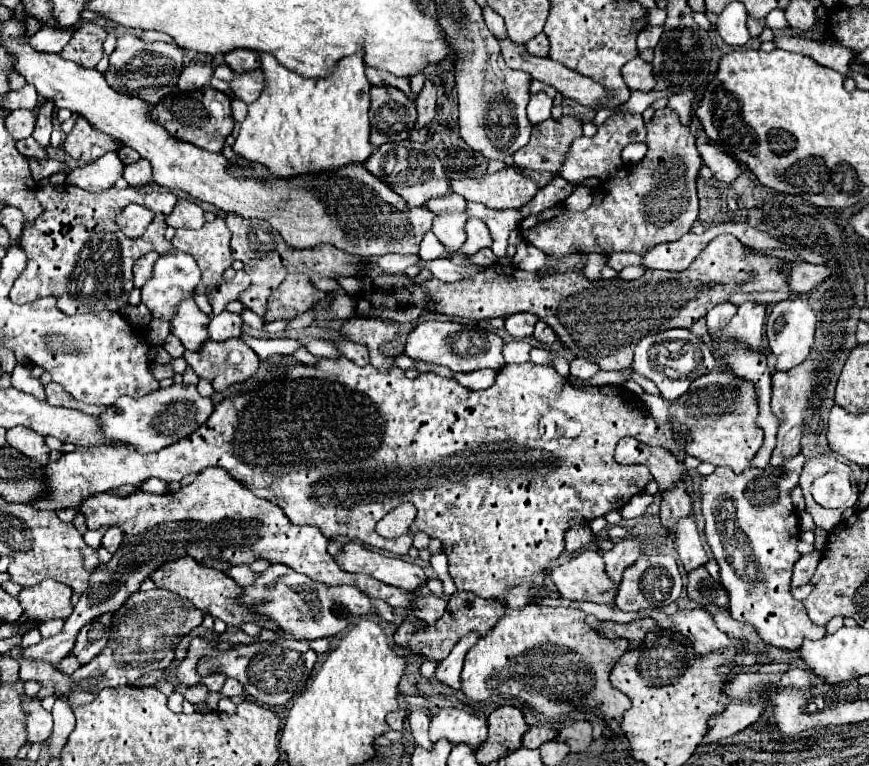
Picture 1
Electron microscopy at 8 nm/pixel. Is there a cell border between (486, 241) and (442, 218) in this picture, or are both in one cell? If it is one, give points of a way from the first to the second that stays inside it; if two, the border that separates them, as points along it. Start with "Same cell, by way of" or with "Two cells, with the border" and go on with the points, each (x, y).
Two cells, with the border (468, 256), (461, 254), (460, 249), (462, 248), (462, 245), (465, 245), (467, 239), (465, 226), (469, 218)

